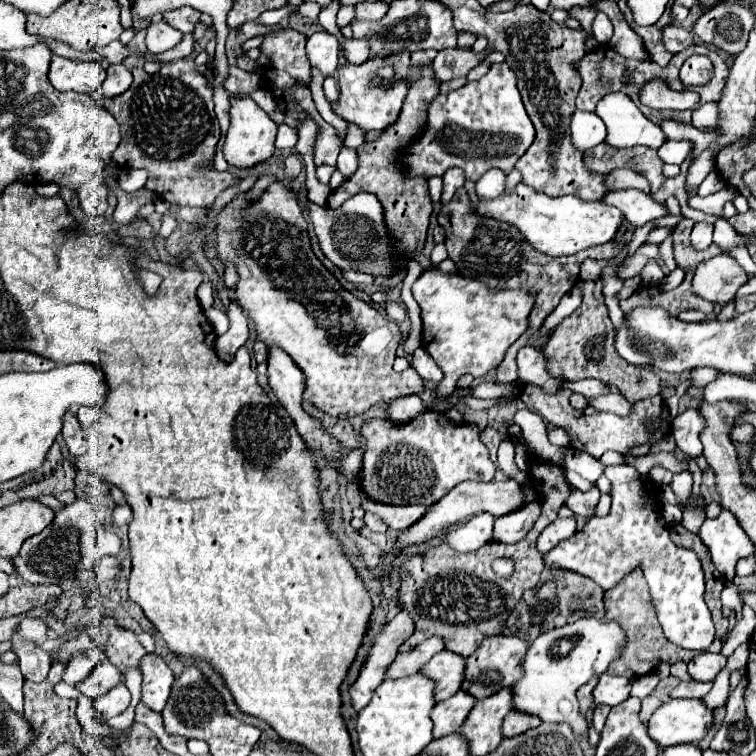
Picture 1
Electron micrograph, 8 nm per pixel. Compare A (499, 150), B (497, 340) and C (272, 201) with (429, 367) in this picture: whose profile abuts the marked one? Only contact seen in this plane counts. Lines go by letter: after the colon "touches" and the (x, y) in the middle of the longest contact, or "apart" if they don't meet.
A: apart
B: touches (435, 362)
C: touches (418, 373)

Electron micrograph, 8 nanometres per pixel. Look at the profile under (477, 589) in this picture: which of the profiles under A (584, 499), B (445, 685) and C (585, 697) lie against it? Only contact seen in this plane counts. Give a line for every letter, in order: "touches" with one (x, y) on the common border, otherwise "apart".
A: touches (568, 496)
B: touches (455, 652)
C: apart

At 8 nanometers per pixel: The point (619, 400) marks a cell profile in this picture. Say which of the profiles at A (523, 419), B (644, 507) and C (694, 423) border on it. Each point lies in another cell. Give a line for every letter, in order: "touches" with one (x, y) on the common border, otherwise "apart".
A: apart
B: apart
C: apart

